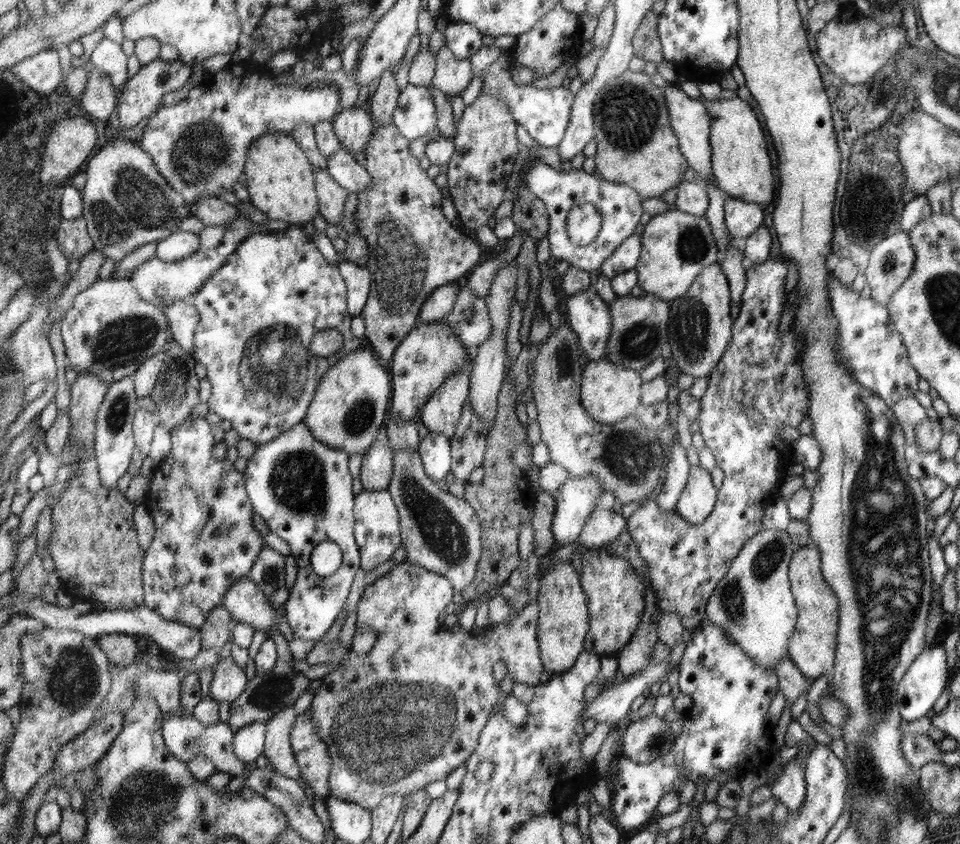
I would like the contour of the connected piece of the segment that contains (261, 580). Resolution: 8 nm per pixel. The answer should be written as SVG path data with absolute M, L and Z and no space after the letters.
M270 547L264 548L259 554L258 560L255 561L254 568L247 574L247 577L253 580L267 596L285 586L284 566L286 566L286 562L284 557Z

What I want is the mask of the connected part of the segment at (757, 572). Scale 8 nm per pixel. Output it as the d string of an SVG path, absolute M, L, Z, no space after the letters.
M761 530L743 546L726 576L718 583L706 606L706 620L722 626L731 641L746 651L764 669L778 669L779 660L788 657L798 607L788 574L796 546L787 531Z

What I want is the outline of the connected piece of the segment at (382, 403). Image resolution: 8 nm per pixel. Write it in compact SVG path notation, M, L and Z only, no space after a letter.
M360 346L324 373L302 424L309 427L320 442L336 450L363 454L371 448L370 442L376 440L376 432L386 420L393 393L394 384L390 384L388 370L380 366L370 350Z

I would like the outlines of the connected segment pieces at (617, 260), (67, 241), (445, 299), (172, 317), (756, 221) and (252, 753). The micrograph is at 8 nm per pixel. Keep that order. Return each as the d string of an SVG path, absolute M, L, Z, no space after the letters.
M637 233L629 237L611 258L604 262L602 269L599 270L602 276L612 280L618 274L635 270L642 259L642 247L643 240L640 238L640 234Z
M82 217L76 219L62 219L55 233L60 251L66 259L82 260L86 254L94 250L90 239L86 220Z
M452 282L448 286L440 286L424 302L419 319L422 323L445 322L447 312L453 307L461 284Z
M185 299L164 306L163 313L170 324L171 340L178 343L184 352L192 354L192 340L200 320L198 309Z
M727 198L723 208L726 230L732 239L748 238L764 225L764 208L756 203Z
M256 722L244 726L244 729L234 733L232 749L234 755L244 762L252 762L264 755L266 727L264 723Z

